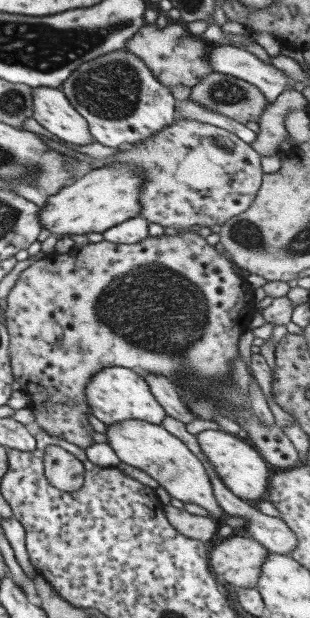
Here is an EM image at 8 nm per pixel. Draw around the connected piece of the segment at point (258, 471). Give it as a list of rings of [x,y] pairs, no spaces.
[[[203,430],[195,435],[198,447],[213,472],[222,483],[237,497],[253,504],[267,495],[268,469],[262,456],[248,443],[234,434],[222,430]]]

